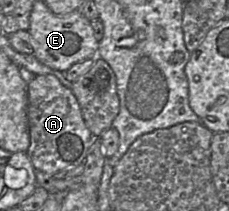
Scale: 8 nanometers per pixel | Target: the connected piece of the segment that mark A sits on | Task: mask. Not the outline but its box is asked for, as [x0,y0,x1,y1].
[26,74,95,175]

